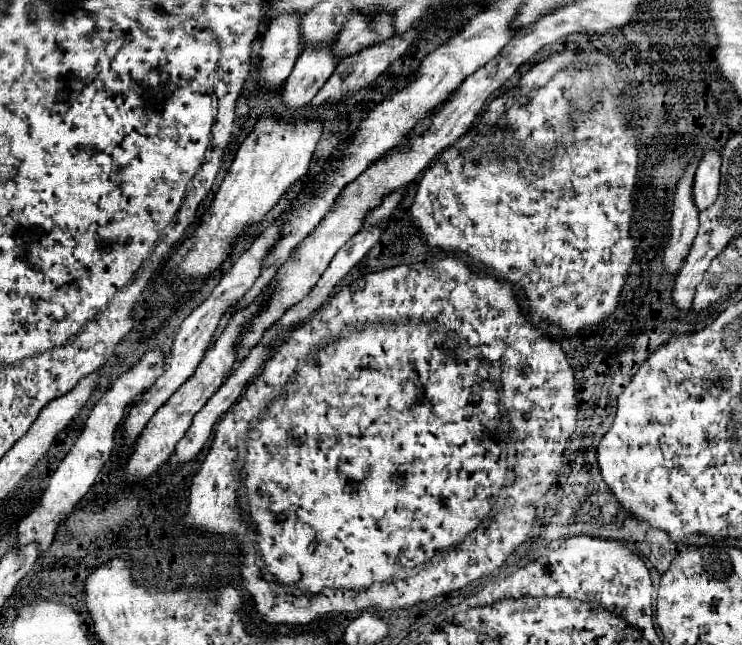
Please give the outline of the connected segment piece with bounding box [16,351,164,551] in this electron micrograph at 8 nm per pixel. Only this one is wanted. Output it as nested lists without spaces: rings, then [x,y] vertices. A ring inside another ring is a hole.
[[[148,351],[138,365],[134,365],[130,371],[126,371],[122,377],[118,377],[114,381],[114,385],[102,395],[102,399],[92,409],[82,435],[76,439],[74,447],[60,461],[58,469],[50,477],[50,485],[42,493],[40,503],[34,507],[34,511],[30,511],[30,515],[26,515],[18,523],[18,541],[16,541],[16,547],[24,547],[26,543],[38,543],[40,551],[46,551],[50,547],[60,521],[64,521],[66,515],[70,515],[74,511],[74,507],[78,505],[78,501],[94,485],[94,481],[96,481],[102,465],[110,459],[110,453],[112,453],[112,447],[114,447],[116,429],[120,427],[120,423],[124,419],[122,413],[126,411],[126,407],[130,403],[136,401],[138,395],[142,395],[142,391],[146,391],[156,381],[158,375],[162,375],[162,371],[164,371],[164,355],[160,351]]]

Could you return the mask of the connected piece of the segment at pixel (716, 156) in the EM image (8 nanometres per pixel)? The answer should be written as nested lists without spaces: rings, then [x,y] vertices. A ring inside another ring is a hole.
[[[710,151],[700,161],[696,175],[694,175],[692,199],[698,211],[708,209],[716,201],[718,187],[720,187],[720,153]]]

